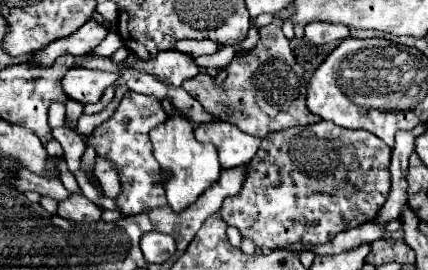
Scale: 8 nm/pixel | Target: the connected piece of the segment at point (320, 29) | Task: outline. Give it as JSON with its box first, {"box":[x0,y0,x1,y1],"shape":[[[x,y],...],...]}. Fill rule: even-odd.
{"box":[304,23,348,45],"shape":[[[308,23],[304,27],[308,41],[320,45],[320,43],[332,43],[332,41],[342,41],[346,39],[348,27],[344,25],[332,25],[332,23]]]}

